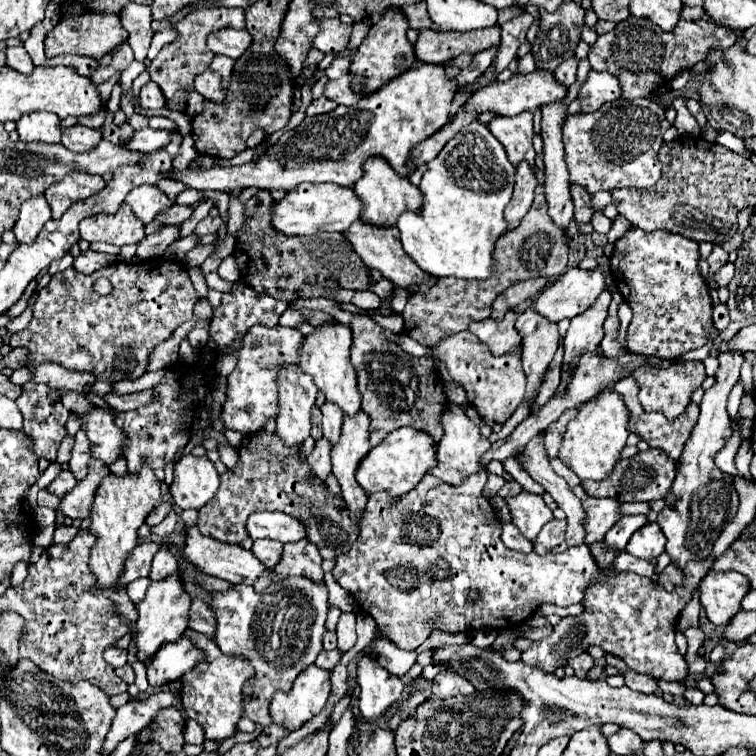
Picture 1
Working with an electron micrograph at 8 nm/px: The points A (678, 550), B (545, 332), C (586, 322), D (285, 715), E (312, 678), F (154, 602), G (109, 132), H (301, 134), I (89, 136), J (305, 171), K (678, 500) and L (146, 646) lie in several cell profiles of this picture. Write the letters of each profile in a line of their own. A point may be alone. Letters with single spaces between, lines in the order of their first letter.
A K
B
C
D E
F L
G
H J
I

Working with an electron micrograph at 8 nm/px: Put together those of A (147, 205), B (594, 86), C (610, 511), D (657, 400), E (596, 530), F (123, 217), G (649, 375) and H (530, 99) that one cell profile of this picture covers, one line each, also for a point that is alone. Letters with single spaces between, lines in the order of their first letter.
A
B
C E
D G
F
H

